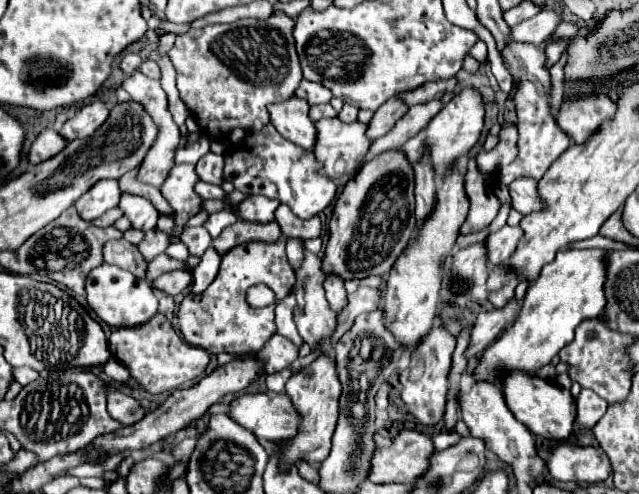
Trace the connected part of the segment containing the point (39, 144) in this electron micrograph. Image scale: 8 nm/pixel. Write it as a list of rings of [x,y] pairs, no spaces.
[[[47,128],[47,130],[43,130],[43,132],[35,138],[35,142],[31,144],[29,154],[27,154],[27,160],[29,160],[29,164],[39,164],[39,162],[43,162],[43,160],[49,160],[49,158],[53,158],[59,150],[63,150],[65,144],[67,144],[67,142],[65,142],[53,128]]]

